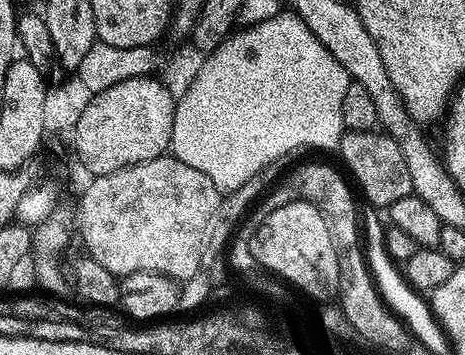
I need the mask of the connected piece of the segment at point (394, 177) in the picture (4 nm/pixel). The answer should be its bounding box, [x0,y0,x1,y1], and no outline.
[338,131,413,210]

